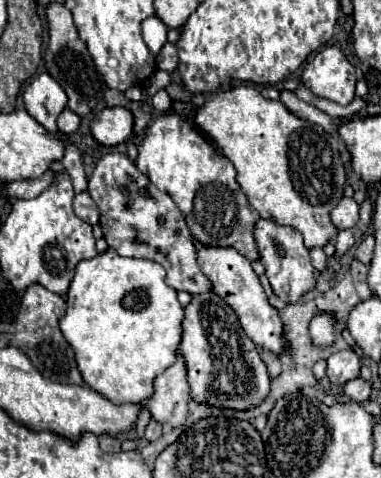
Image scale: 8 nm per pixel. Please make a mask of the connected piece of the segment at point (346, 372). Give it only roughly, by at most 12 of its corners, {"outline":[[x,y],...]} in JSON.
{"outline":[[353,349],[327,359],[327,377],[345,385],[359,377],[361,361]]}

